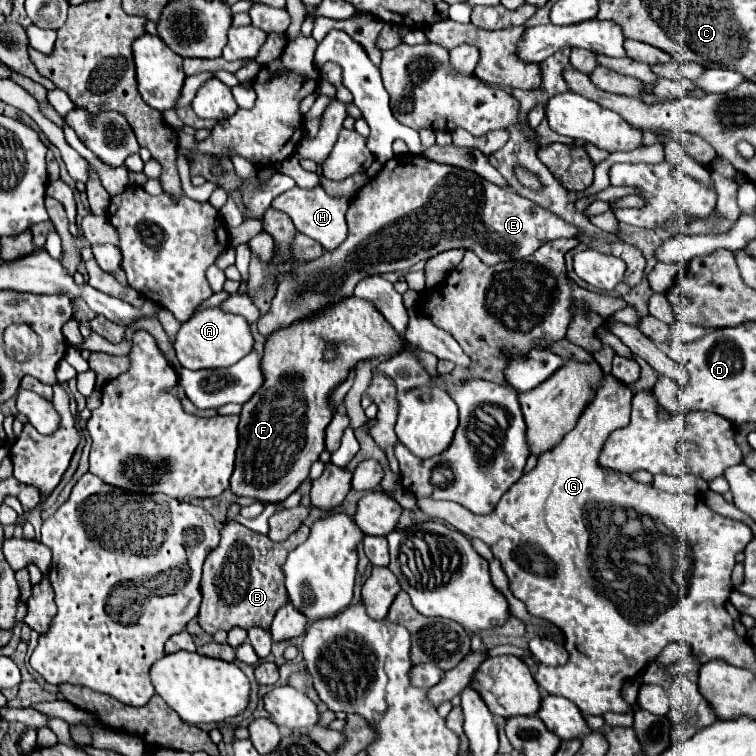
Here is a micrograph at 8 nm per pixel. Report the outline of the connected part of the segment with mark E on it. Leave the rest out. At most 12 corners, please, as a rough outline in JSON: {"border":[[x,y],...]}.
{"border":[[410,153],[352,197],[336,251],[280,279],[258,331],[448,249],[486,265],[574,237],[472,171]]}

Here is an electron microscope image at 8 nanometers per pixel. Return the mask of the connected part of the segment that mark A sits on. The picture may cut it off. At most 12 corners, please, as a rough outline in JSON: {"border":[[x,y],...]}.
{"border":[[220,307],[180,327],[186,369],[230,367],[254,349],[244,317]]}

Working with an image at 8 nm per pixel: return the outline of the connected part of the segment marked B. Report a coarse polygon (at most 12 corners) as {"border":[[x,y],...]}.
{"border":[[234,521],[204,561],[198,623],[270,627],[286,603],[284,559],[310,533],[276,543]]}

